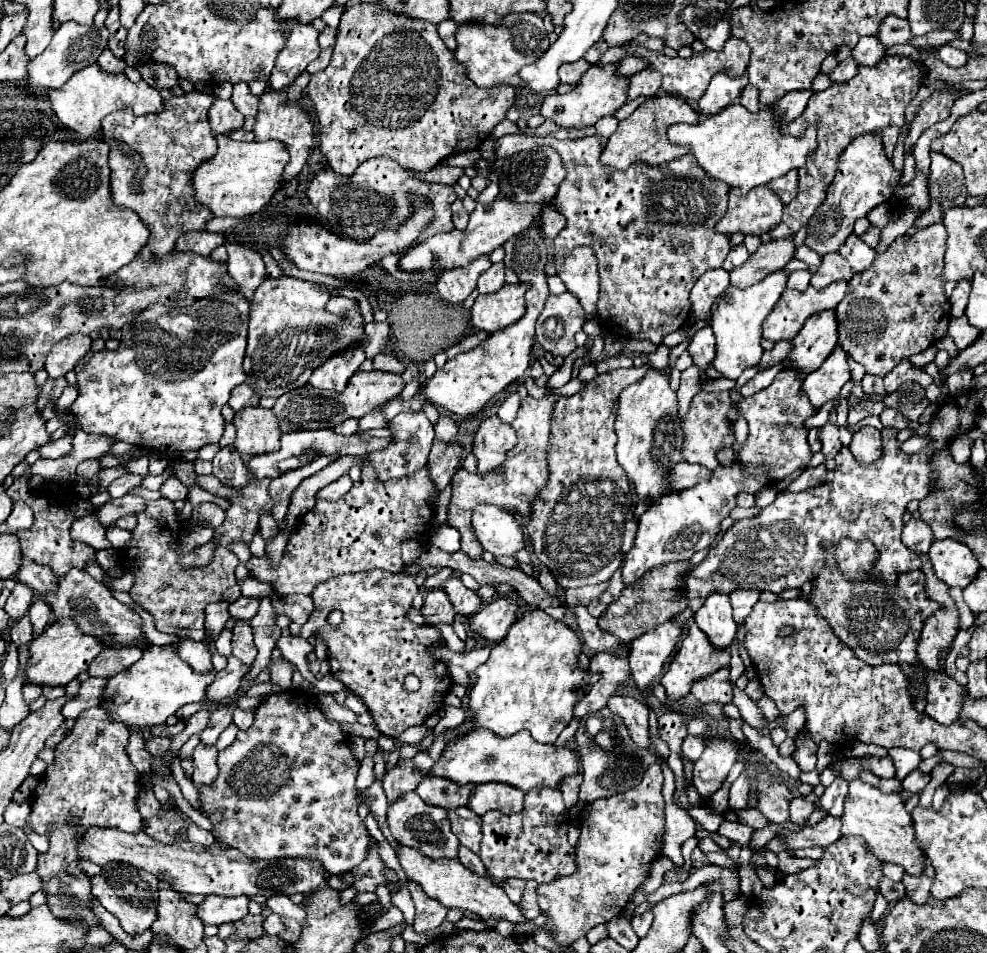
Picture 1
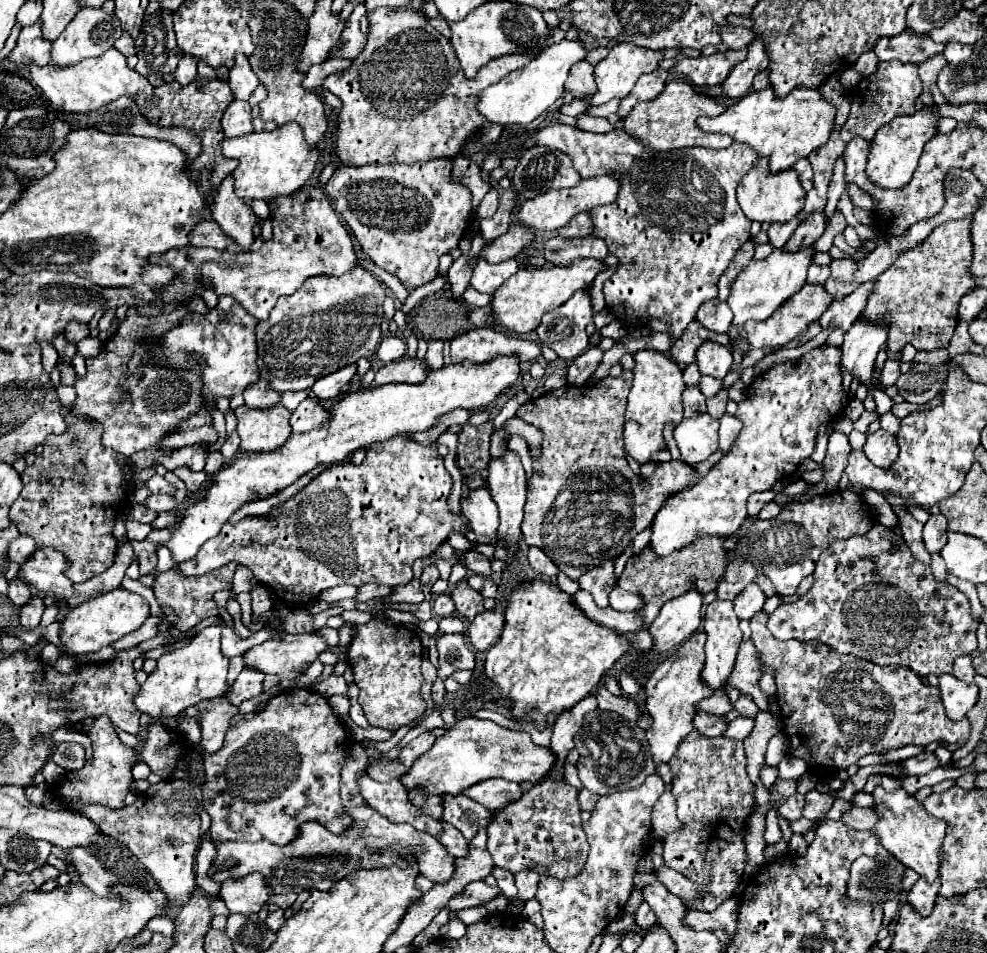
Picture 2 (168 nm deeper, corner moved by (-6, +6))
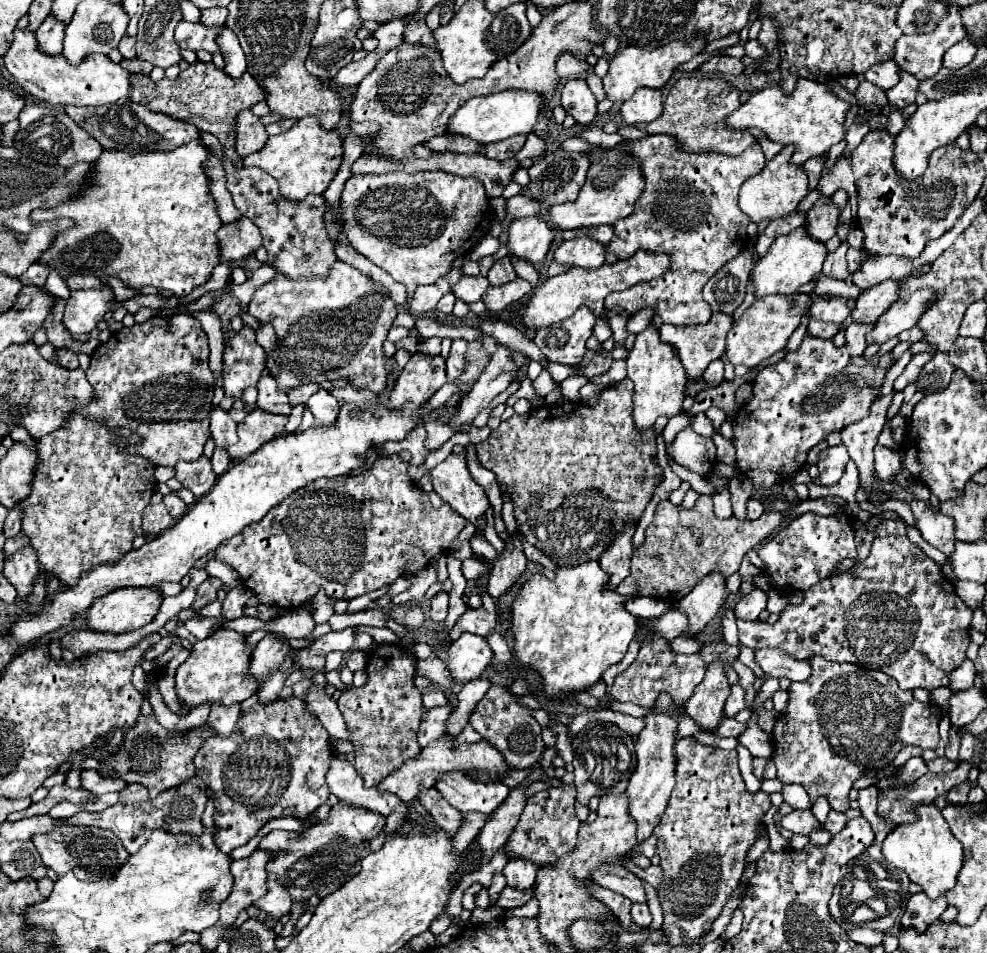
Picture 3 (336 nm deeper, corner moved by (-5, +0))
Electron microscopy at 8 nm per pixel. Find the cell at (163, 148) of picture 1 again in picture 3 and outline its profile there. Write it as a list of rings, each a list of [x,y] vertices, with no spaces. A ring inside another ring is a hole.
[[[195,62],[187,70],[183,70],[175,80],[163,78],[159,82],[153,82],[149,76],[133,74],[133,90],[131,90],[131,100],[147,106],[149,110],[163,112],[183,122],[191,122],[199,130],[217,136],[225,156],[233,164],[237,164],[237,168],[241,168],[243,164],[235,152],[235,118],[241,110],[253,106],[263,98],[265,98],[263,88],[259,88],[259,84],[249,74],[243,74],[241,80],[231,80],[223,70],[217,70],[211,62],[209,64]]]

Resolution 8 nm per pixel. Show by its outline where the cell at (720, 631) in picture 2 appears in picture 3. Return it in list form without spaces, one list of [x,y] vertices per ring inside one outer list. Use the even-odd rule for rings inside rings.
[[[717,660],[707,666],[705,680],[685,704],[687,714],[703,728],[715,728],[723,718],[723,704],[729,696],[729,678],[723,668],[725,662],[727,660]]]

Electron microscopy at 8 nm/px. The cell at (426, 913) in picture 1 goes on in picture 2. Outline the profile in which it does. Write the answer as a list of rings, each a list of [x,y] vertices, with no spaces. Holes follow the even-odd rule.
[[[482,880],[470,882],[462,894],[454,896],[448,902],[448,908],[450,910],[462,910],[462,908],[470,908],[470,906],[482,906],[500,894],[502,894],[502,890],[498,886],[488,886]]]

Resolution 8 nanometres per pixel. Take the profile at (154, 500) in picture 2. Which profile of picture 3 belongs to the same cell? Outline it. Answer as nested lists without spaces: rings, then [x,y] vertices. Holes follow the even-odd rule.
[[[173,492],[163,498],[163,504],[167,504],[167,510],[169,510],[169,514],[171,514],[175,520],[179,520],[179,516],[187,510],[185,502],[183,502],[179,496],[175,496]]]

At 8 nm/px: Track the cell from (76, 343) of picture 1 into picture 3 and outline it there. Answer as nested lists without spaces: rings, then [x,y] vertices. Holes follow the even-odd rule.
[[[73,290],[65,306],[63,324],[75,336],[89,334],[107,312],[105,304],[111,298],[111,290]]]

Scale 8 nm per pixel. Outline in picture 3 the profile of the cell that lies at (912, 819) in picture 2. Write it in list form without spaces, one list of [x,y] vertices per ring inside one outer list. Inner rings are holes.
[[[917,804],[913,810],[917,814],[917,822],[901,824],[897,830],[889,832],[883,840],[883,856],[893,866],[905,870],[909,880],[919,884],[929,898],[939,898],[951,886],[955,886],[959,868],[963,864],[963,848],[951,834],[949,824],[943,820],[937,806]]]

